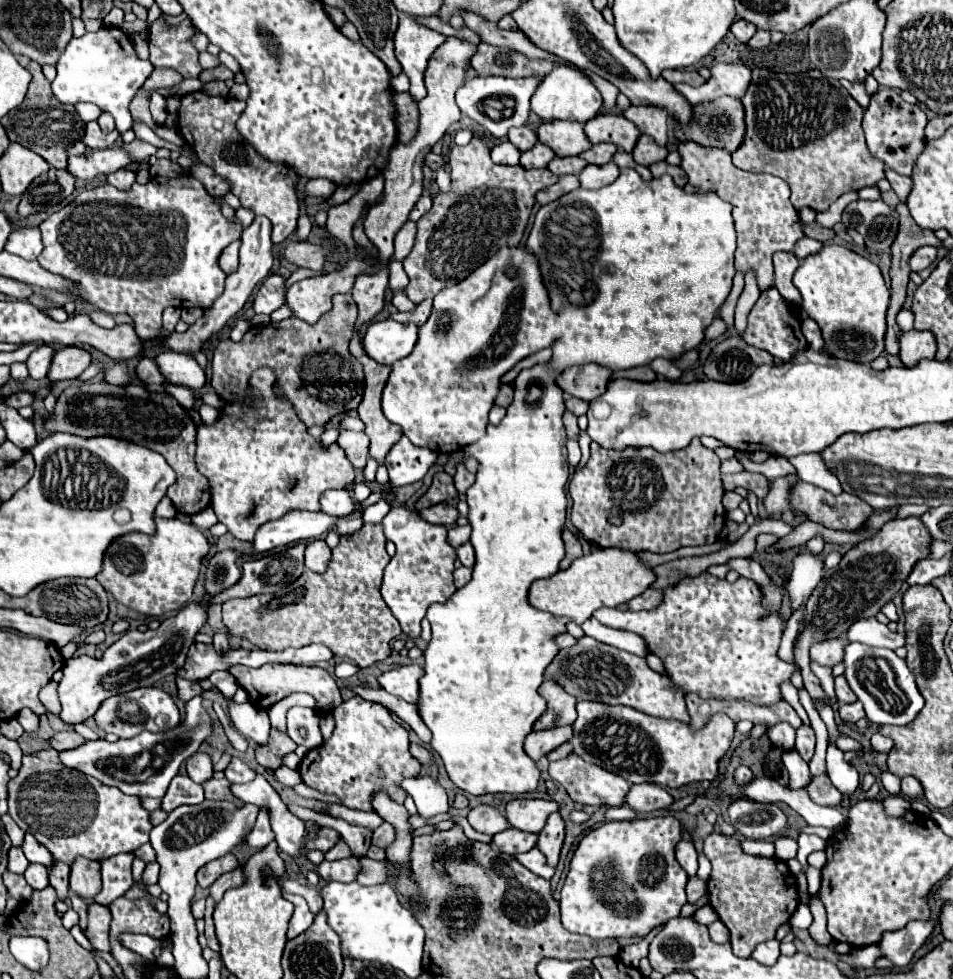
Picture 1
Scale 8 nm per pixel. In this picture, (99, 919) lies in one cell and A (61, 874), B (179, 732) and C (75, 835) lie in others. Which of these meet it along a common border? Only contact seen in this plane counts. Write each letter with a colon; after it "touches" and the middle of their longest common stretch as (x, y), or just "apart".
A: apart
B: apart
C: apart

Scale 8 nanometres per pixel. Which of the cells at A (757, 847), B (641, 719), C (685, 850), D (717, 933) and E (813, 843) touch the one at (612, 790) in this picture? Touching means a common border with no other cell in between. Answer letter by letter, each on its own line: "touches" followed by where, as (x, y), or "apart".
A: apart
B: touches (602, 766)
C: apart
D: apart
E: apart

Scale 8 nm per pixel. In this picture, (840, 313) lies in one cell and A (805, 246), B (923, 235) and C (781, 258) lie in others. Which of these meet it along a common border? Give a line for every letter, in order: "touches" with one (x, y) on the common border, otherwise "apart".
A: touches (813, 253)
B: touches (886, 321)
C: touches (795, 285)

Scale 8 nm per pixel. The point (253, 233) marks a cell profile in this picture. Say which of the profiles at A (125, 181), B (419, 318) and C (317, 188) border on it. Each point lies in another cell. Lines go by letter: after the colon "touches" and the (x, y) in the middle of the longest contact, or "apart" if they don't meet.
A: apart
B: apart
C: apart

